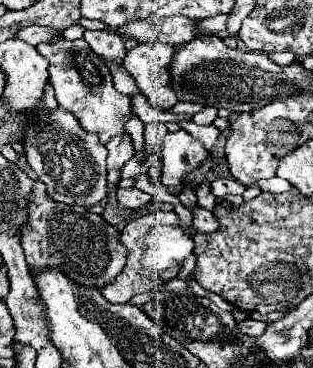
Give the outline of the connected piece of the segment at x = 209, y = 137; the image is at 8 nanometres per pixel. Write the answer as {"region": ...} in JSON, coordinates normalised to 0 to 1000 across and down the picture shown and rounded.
{"region":[[[588,326],[588,332],[572,332],[572,340],[581,351],[594,353],[613,375],[639,380],[665,408],[684,402],[684,391],[696,386],[696,375],[703,375],[703,364],[709,364],[709,359],[696,359],[677,337],[671,337],[671,342],[633,342],[633,337],[620,337],[610,326]]]}

